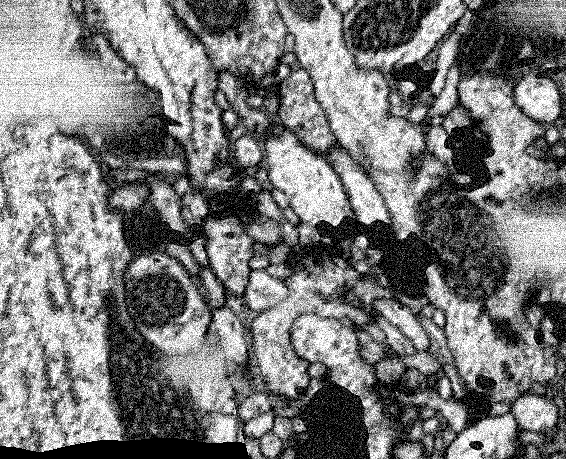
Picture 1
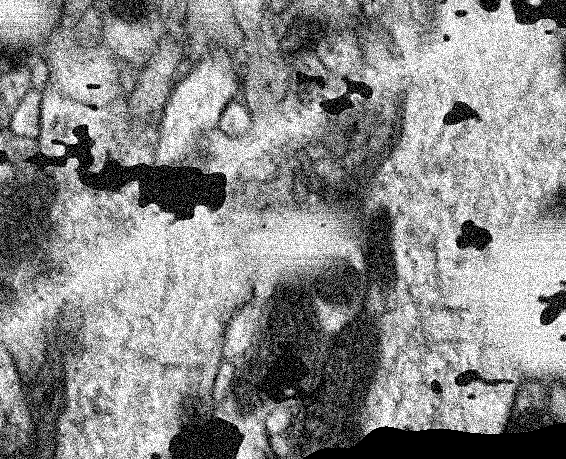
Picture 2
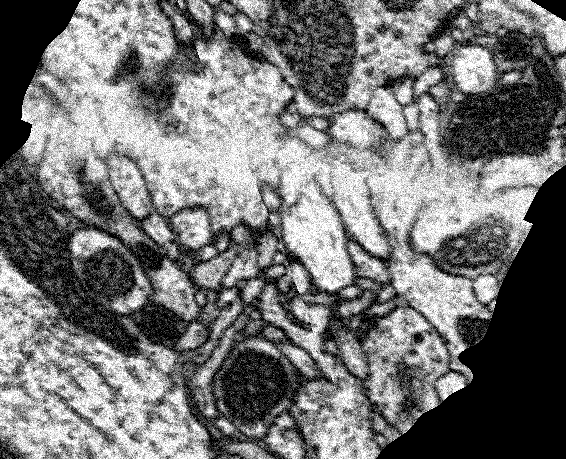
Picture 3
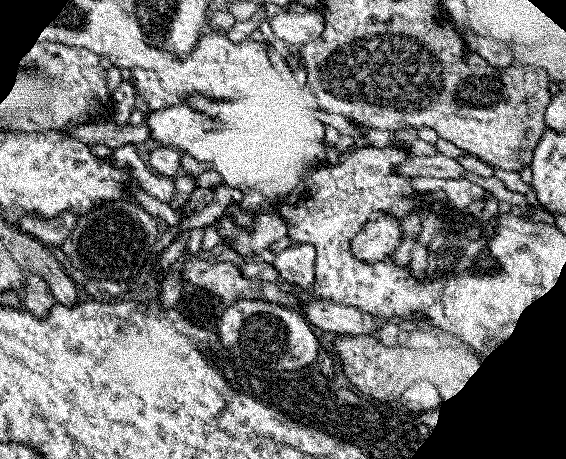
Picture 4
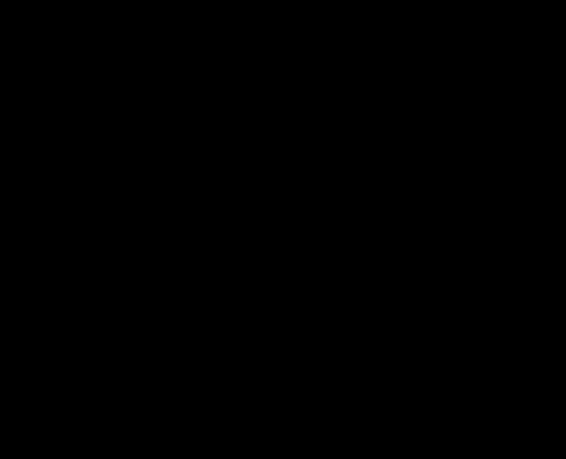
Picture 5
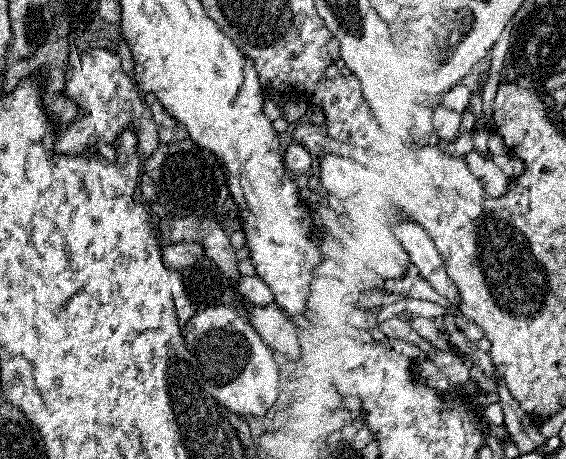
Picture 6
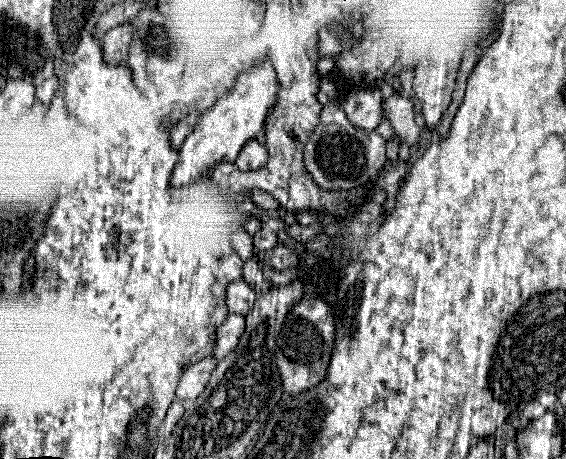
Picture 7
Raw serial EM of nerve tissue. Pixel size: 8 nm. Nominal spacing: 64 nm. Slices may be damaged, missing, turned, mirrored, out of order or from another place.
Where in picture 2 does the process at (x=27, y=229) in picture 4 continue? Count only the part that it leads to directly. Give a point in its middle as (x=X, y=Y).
(x=341, y=55)

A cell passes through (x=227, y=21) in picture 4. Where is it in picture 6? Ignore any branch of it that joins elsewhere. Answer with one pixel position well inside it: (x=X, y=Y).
(x=446, y=123)

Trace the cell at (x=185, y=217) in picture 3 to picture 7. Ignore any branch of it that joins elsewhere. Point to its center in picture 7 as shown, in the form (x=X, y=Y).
(x=240, y=298)

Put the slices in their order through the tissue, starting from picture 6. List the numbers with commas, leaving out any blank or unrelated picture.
6, 1, 4, 3, 2, 7

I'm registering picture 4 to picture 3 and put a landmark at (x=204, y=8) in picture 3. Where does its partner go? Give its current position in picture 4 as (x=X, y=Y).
(x=453, y=166)

